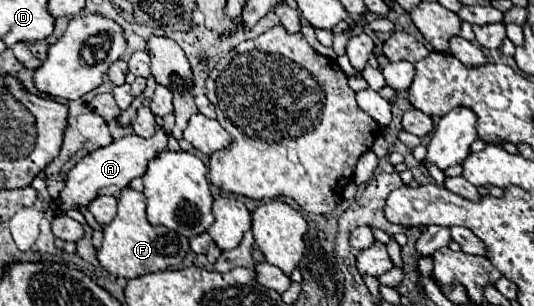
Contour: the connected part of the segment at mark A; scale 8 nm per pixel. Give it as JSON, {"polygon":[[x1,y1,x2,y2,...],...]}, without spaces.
{"polygon":[[162,127,156,129,156,135,150,139,142,139,138,135,128,135,122,137,118,141,112,141,108,147,96,149,94,153,86,155,80,163,76,163,64,181,64,189,60,191,58,199,52,199,54,205,54,217,62,217,66,215,66,211,70,209,80,209,86,207,90,201,94,201,100,195,112,195,118,197,120,191,124,187,128,187,128,183,134,177,142,177,146,173,146,165,150,159,154,159,158,153,162,153,168,145,168,137,162,131]]}

